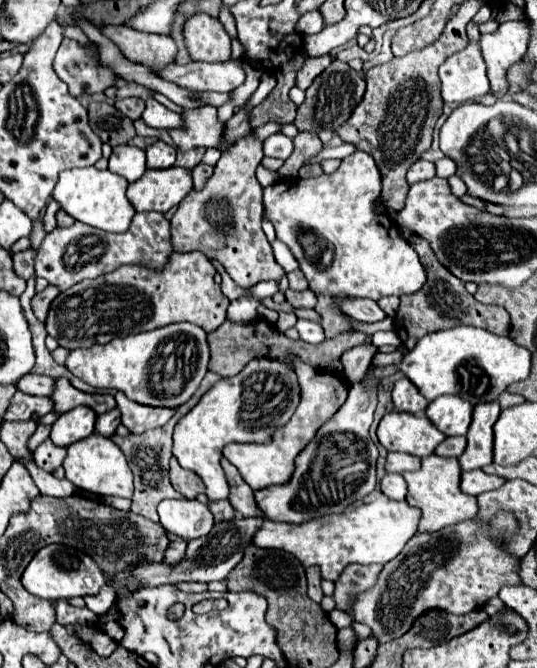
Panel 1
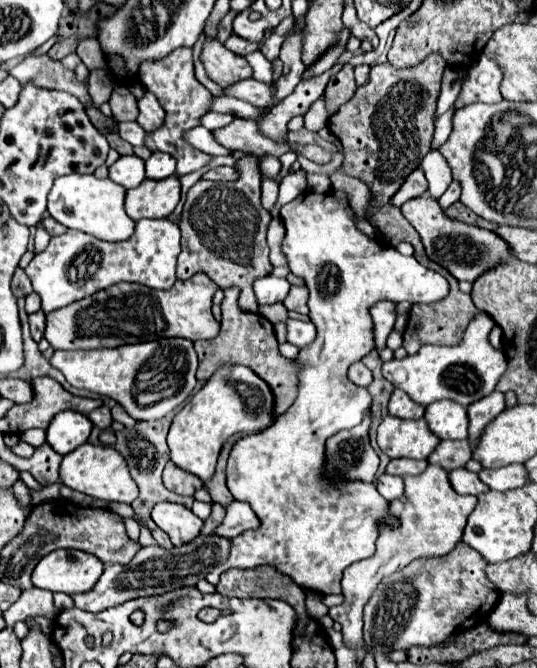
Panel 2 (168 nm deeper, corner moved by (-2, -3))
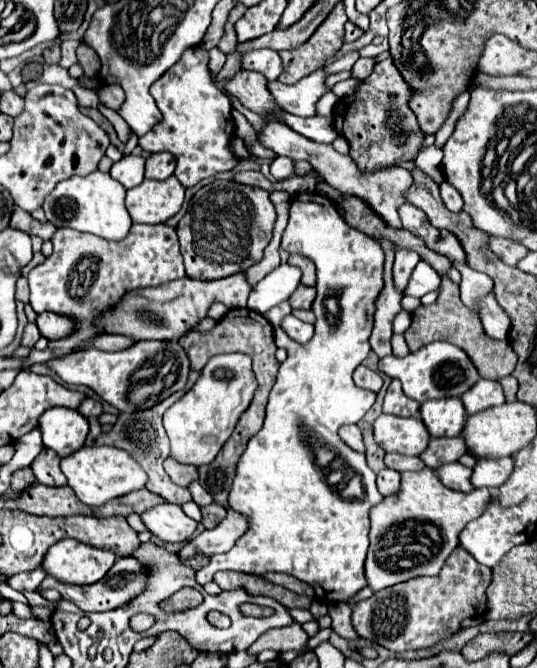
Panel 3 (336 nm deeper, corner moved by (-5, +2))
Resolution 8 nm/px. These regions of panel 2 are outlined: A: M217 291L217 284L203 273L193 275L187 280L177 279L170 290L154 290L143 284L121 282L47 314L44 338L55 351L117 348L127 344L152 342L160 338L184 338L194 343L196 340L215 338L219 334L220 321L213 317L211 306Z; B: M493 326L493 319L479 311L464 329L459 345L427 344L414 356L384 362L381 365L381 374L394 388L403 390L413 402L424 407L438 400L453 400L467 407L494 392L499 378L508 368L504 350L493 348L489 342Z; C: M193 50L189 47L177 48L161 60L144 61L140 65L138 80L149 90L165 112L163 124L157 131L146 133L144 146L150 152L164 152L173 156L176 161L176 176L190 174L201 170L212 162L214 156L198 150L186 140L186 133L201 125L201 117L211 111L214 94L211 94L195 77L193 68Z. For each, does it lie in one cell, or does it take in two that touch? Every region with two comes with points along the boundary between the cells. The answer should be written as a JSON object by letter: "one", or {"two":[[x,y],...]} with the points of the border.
{"A":"one","B":"one","C":"one"}

